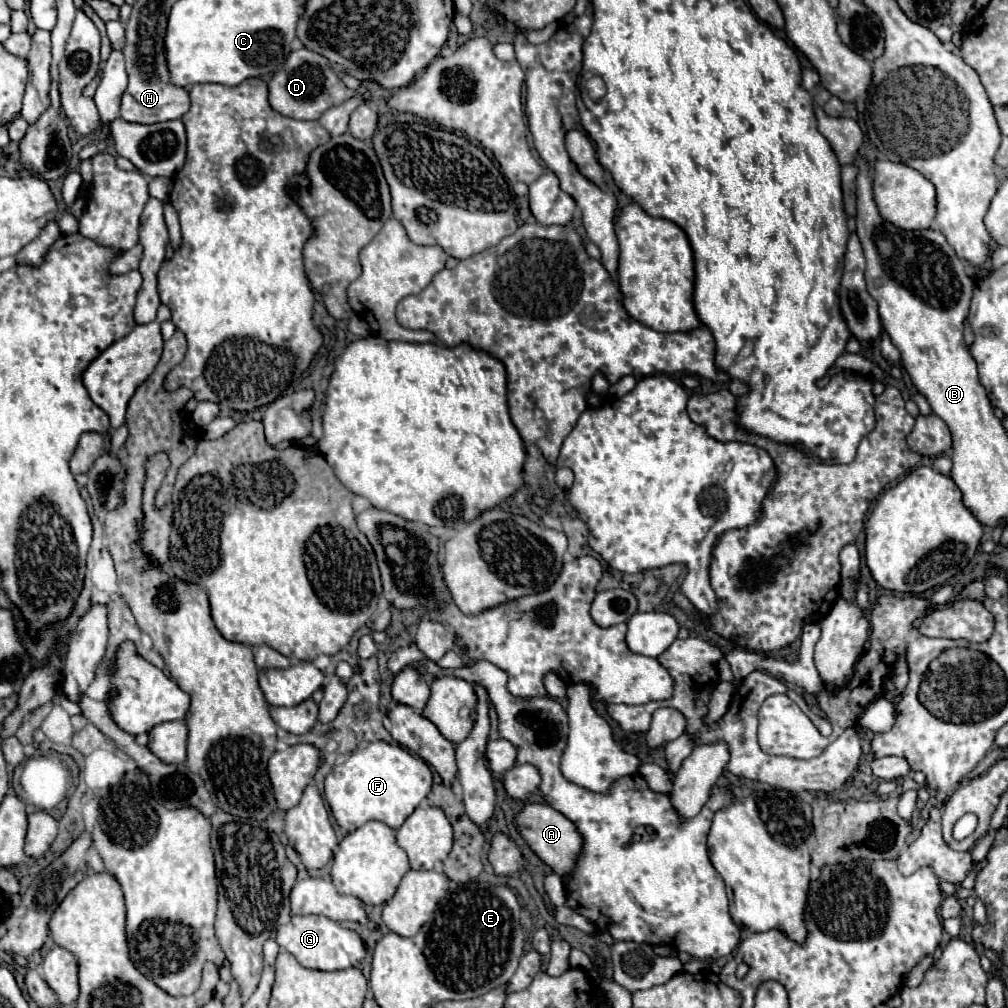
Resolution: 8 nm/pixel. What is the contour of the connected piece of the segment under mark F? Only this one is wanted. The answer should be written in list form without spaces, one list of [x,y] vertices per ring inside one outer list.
[[[371,742],[361,750],[353,750],[343,764],[337,764],[331,770],[325,778],[325,800],[335,822],[347,832],[355,832],[369,820],[379,820],[389,828],[399,828],[429,794],[431,784],[431,770],[419,756],[403,746]]]

